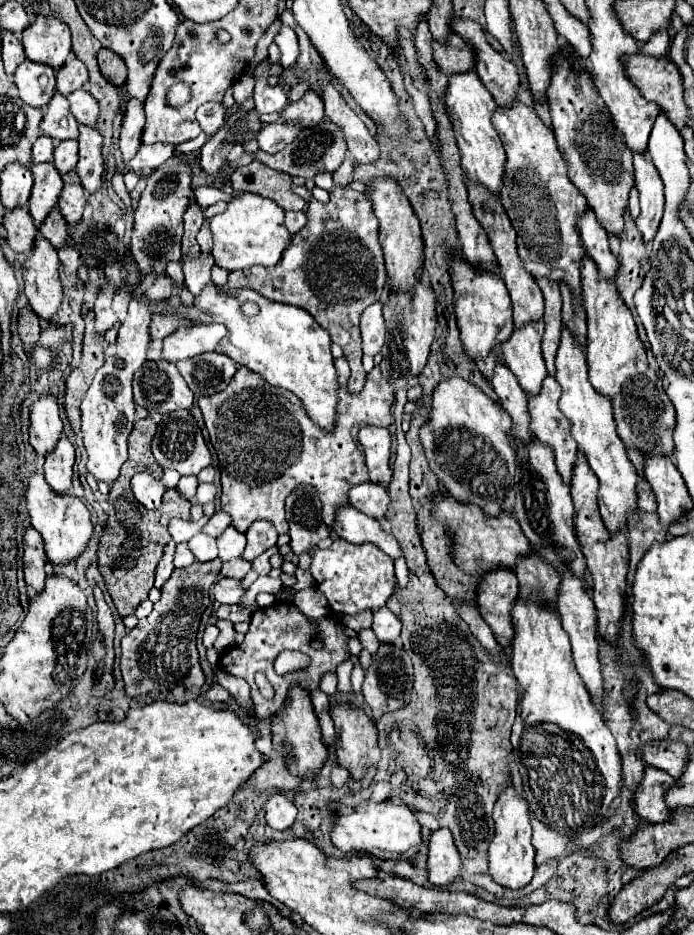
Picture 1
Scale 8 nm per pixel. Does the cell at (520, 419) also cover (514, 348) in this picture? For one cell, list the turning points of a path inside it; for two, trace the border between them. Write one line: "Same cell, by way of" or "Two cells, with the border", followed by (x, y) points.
Two cells, with the border (503, 361), (506, 363), (506, 366), (510, 368), (510, 370), (513, 372), (513, 375), (518, 379), (520, 386), (522, 386), (522, 388), (527, 393)

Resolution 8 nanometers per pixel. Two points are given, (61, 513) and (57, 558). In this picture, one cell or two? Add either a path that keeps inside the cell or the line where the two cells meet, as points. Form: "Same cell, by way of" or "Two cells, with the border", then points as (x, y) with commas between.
Same cell, by way of (55, 538)

